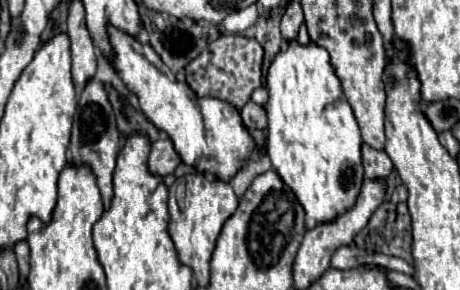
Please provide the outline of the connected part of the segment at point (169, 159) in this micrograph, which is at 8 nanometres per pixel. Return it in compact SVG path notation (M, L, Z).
M162 138L162 140L152 144L150 156L148 156L148 170L154 176L174 174L178 164L180 164L180 158L178 158L178 154L176 154L176 150L168 138Z

